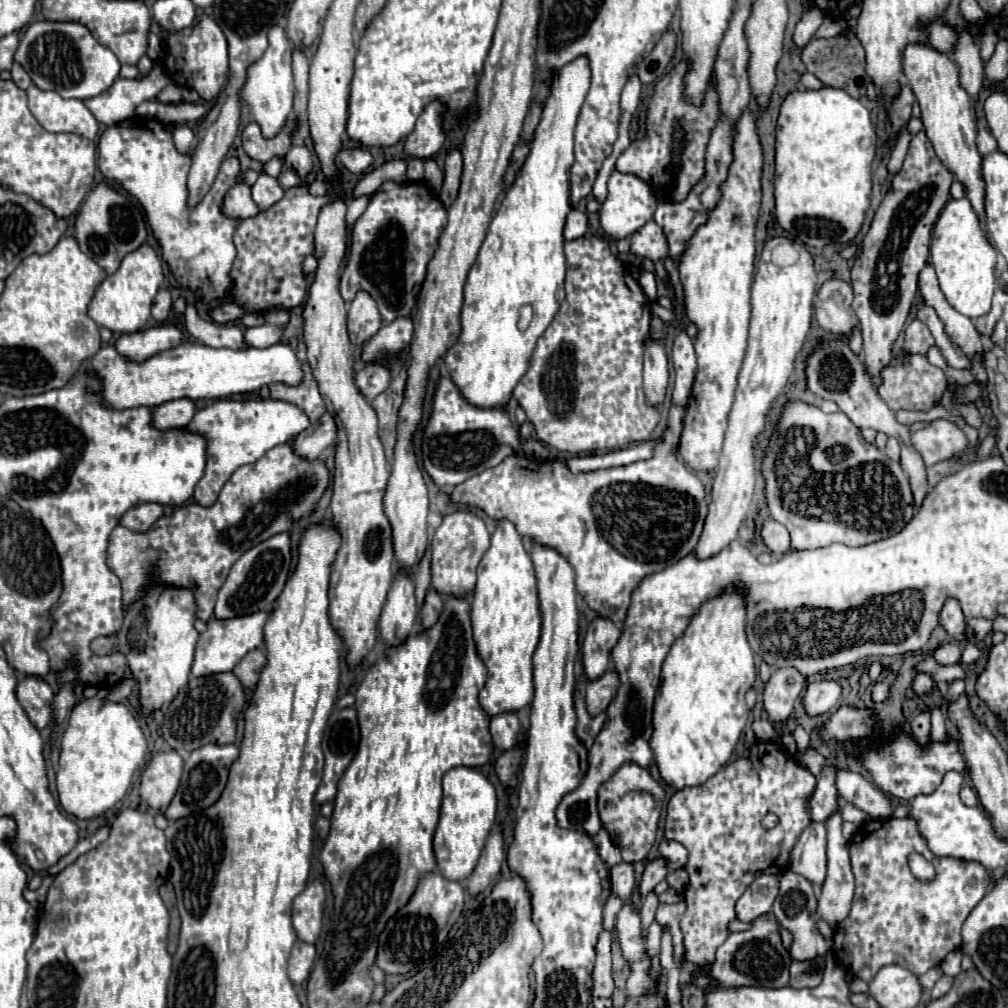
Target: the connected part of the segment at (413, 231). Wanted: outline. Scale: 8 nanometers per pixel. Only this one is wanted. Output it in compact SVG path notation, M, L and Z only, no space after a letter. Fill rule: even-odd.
M383 182L351 230L347 264L339 280L343 300L351 302L359 290L367 290L377 302L385 322L409 318L445 222L447 210L427 182Z

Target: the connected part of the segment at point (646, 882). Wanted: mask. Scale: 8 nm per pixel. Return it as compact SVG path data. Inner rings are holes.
M657 858L657 860L653 860L651 864L647 864L647 866L645 866L645 872L643 872L643 878L641 878L641 884L639 884L639 894L641 894L641 898L645 898L665 876L667 876L665 860Z

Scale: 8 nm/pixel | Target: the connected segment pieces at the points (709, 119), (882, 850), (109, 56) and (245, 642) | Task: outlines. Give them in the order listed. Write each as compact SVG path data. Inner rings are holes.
M683 58L673 66L661 80L657 80L653 96L647 106L647 130L645 140L635 140L627 150L619 156L615 168L623 174L633 174L647 182L653 194L665 202L683 202L685 194L705 178L705 146L709 144L709 134L713 126L717 126L717 118L721 118L717 90L713 90L713 82L709 82L707 92L701 104L693 104L685 96L685 74L689 72L689 62ZM677 126L683 130L683 148L675 156L675 130Z
M887 818L887 820L869 820L869 822L865 822L863 826L859 826L859 830L855 832L855 836L851 838L849 850L851 850L851 866L853 866L853 874L855 874L855 898L853 898L853 908L851 908L849 916L847 916L847 918L841 922L841 926L835 930L835 938L833 938L833 954L835 954L835 958L845 966L845 970L849 970L853 976L863 978L865 982L871 982L873 976L877 974L877 970L879 970L881 966L887 966L887 964L905 966L907 970L911 970L911 972L915 972L917 976L921 976L921 974L925 974L929 968L939 966L939 964L943 962L943 958L945 958L949 952L953 952L953 950L957 950L957 948L961 946L961 926L963 926L965 918L971 914L973 906L977 906L977 902L981 902L981 898L987 894L987 888L991 886L991 876L989 876L989 872L985 870L985 866L981 866L981 862L967 862L967 860L957 860L957 858L937 858L937 856L933 856L933 854L929 852L927 844L925 844L925 840L919 836L917 826L915 826L915 822L913 822L911 818L901 818L901 820L899 820L899 818L891 818L891 820L889 820L889 818ZM911 852L919 852L919 854L923 854L923 856L933 856L933 866L935 866L935 872L937 872L937 876L935 876L933 882L919 882L919 880L909 872L909 868L907 868L907 856L909 856Z
M33 22L23 34L19 48L15 52L15 62L19 62L33 84L41 90L57 90L61 98L89 100L105 92L119 76L119 60L107 48L101 46L91 32L77 22Z
M255 612L241 618L231 620L209 620L207 630L199 636L197 648L195 648L195 664L193 664L193 676L205 676L205 674L221 674L231 672L233 666L253 648L259 648L263 644L263 624L267 620L267 612Z

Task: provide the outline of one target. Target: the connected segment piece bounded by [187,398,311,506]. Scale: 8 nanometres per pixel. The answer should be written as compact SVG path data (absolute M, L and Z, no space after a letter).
M219 400L203 410L199 410L189 422L191 432L199 432L207 438L207 468L203 478L195 486L195 502L201 506L213 506L223 484L231 474L245 464L253 464L273 446L285 444L291 438L299 436L311 426L309 416L299 406L283 400Z

